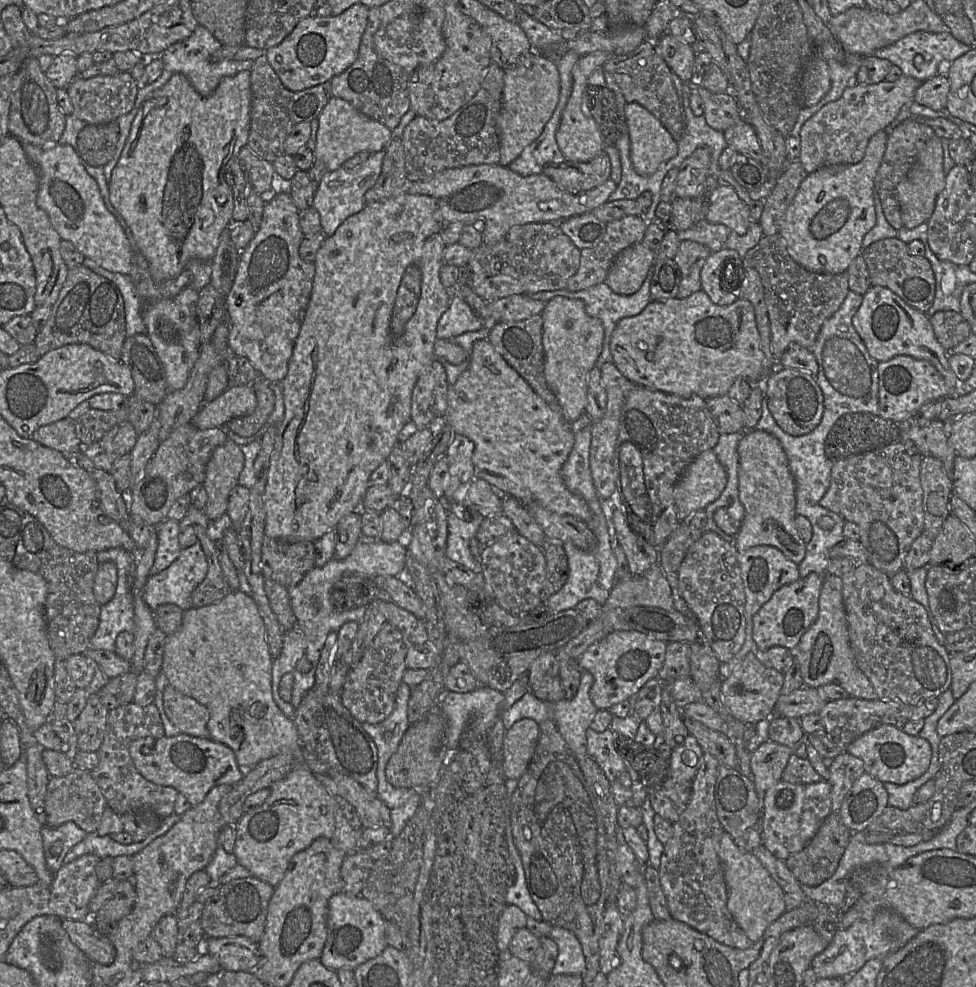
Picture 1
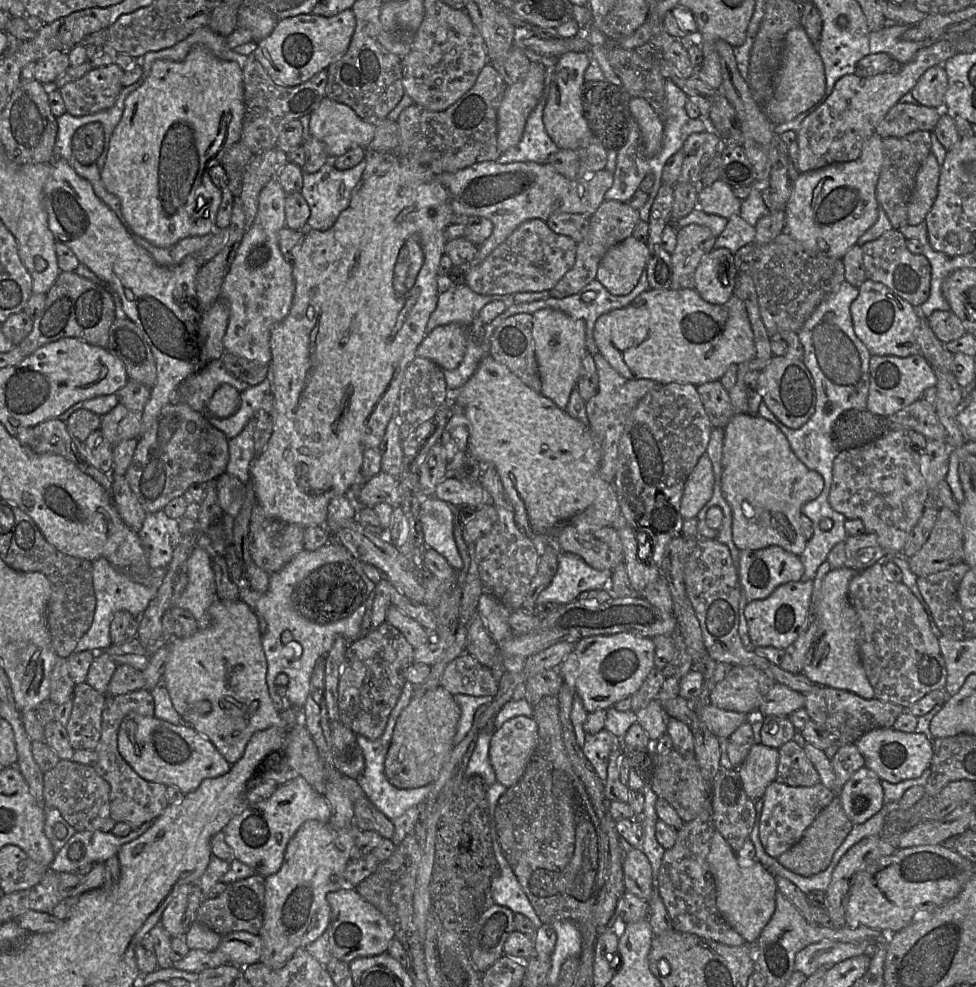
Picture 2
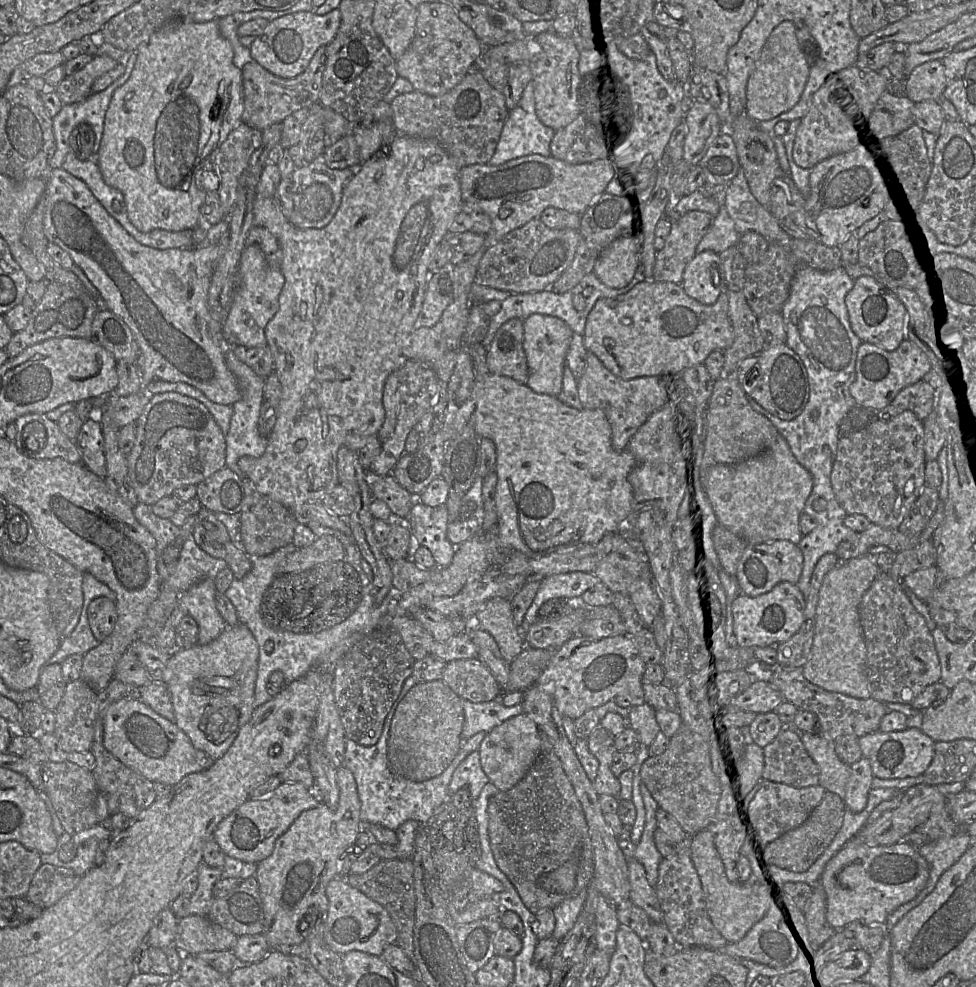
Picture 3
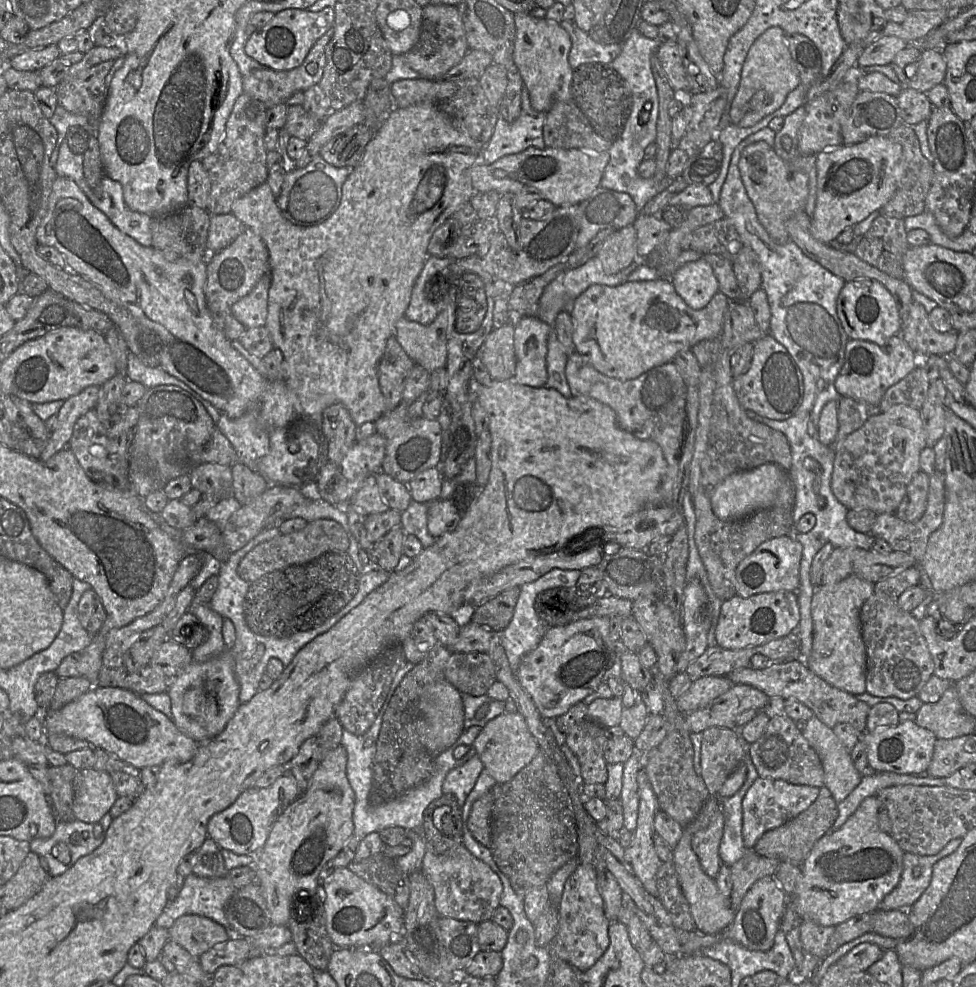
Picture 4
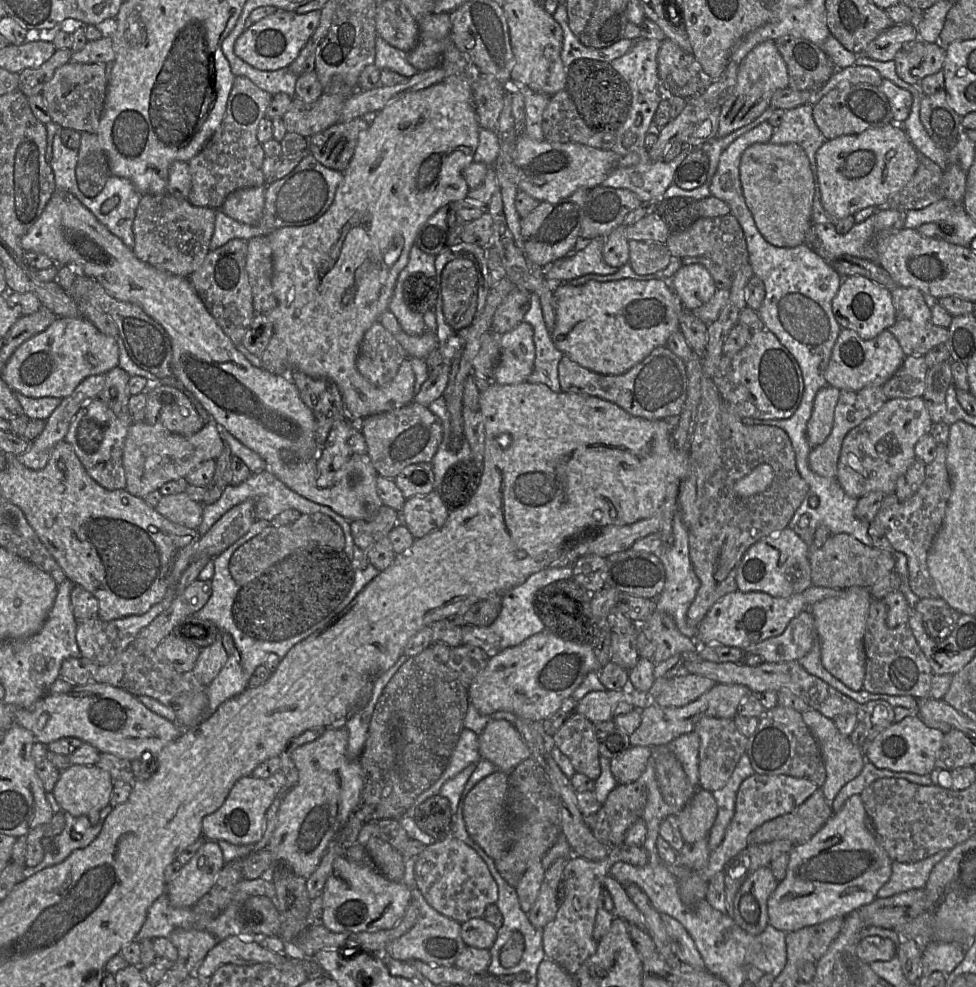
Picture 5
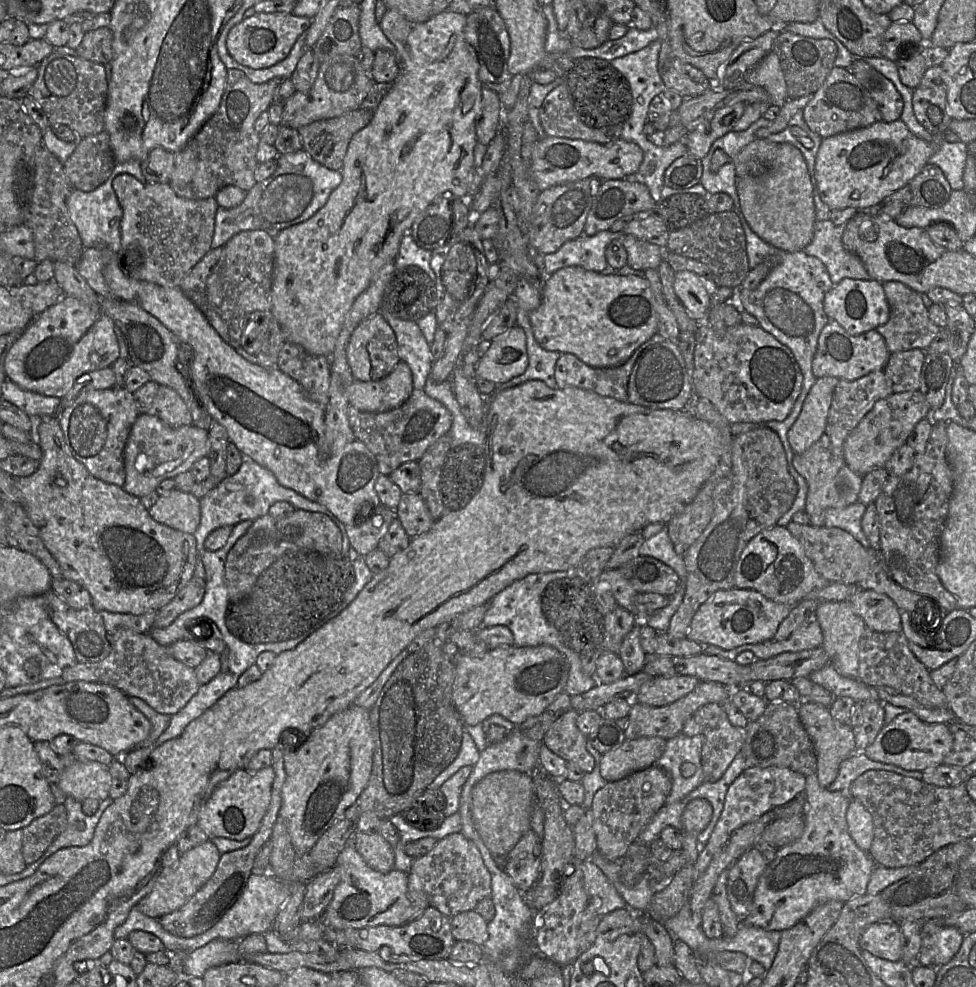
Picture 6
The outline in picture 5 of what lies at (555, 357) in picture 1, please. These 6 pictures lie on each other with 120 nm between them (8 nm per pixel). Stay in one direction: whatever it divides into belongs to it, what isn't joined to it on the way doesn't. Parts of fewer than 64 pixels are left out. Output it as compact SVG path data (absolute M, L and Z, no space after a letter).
M522 321L501 335L500 357L491 381L498 384L525 382L534 369L535 344L531 324Z

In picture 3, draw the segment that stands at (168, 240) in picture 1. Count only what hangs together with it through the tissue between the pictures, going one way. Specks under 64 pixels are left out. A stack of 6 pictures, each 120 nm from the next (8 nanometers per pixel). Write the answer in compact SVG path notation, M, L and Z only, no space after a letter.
M175 20L155 32L146 43L139 46L135 53L137 58L134 69L128 80L114 91L106 111L97 165L105 183L123 194L128 218L139 231L147 233L154 229L162 229L177 232L194 229L203 223L200 208L206 198L205 191L196 183L195 171L198 165L205 160L210 160L212 163L220 145L226 140L229 133L243 121L244 87L242 69L234 64L232 45L221 34L218 20L203 23Z

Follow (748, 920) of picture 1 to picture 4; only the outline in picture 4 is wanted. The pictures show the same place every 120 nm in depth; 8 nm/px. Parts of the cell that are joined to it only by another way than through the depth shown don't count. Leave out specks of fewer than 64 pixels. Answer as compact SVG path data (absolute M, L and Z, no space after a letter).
M684 830L679 844L674 848L673 863L678 881L689 903L696 931L710 935L719 935L731 925L736 910L731 907L729 898L723 896L718 890L715 880L709 877L702 869L696 853L692 849L691 842L692 835Z

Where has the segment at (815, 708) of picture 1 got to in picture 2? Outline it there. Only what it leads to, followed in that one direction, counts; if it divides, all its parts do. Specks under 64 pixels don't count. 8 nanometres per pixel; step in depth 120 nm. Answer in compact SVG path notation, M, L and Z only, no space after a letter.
M776 683L767 693L760 705L758 716L789 716L794 711L804 708L804 693L795 691L783 684Z

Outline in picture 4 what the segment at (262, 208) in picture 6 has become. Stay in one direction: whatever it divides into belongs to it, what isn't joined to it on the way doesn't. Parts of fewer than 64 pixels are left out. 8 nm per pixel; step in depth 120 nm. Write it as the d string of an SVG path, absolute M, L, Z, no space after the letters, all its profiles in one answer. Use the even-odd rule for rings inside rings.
M316 155L306 166L287 172L281 193L276 197L282 216L293 225L300 227L313 227L327 220L339 202L342 185L353 168L334 167L320 155ZM232 213L211 215L206 243L208 252L218 252L222 250L246 229L245 224Z

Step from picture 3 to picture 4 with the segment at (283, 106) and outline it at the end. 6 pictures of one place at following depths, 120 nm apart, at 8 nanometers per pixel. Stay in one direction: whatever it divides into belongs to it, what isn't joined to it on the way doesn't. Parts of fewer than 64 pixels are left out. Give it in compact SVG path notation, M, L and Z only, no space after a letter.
M332 27L316 41L302 65L286 71L276 71L264 67L262 69L254 69L243 76L243 91L263 102L267 108L270 108L277 104L285 103L296 92L304 92L311 86L318 85L325 66L325 49L333 35L333 31L334 28Z

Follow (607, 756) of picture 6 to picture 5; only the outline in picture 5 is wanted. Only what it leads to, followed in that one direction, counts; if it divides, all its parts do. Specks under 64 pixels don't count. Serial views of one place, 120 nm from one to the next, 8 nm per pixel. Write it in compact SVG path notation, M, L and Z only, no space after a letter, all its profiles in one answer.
M630 746L620 755L610 759L610 770L618 784L636 781L651 758L652 748Z

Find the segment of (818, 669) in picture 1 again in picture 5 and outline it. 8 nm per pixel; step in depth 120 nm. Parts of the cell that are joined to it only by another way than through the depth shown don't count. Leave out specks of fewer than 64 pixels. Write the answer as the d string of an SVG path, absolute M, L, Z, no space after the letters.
M852 586L842 590L836 597L823 599L811 606L820 641L822 665L829 673L854 691L863 689L865 678L864 634L869 606L873 599L869 589Z

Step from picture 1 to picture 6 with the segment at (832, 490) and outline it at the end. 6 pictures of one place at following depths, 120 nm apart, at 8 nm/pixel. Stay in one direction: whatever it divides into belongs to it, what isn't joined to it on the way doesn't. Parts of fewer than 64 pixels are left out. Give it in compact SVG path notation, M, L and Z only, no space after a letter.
M919 390L893 393L877 401L845 440L844 458L848 467L861 476L884 468L892 454L906 444L915 425L928 416L930 409L930 404Z

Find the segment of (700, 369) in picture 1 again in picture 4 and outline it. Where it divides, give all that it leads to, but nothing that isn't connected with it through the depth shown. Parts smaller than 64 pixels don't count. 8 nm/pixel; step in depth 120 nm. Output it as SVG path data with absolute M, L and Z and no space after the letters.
M669 278L628 281L618 286L593 284L579 295L570 316L576 353L588 356L600 373L634 379L646 371L673 361L676 354L702 340L719 338L724 326L728 297L718 291L702 309L690 308L677 294Z

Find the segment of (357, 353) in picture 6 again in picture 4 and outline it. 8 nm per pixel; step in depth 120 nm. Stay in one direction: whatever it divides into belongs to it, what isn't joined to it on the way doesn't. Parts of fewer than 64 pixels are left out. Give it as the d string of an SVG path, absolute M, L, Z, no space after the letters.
M394 336L386 343L384 354L379 361L377 375L380 391L387 411L401 403L403 381L414 362L407 356Z

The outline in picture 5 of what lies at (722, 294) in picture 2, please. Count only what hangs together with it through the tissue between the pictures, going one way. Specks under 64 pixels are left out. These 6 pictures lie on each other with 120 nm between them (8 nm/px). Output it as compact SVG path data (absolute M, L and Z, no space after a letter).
M701 264L683 265L669 284L683 307L690 311L707 303L717 290L709 271Z

